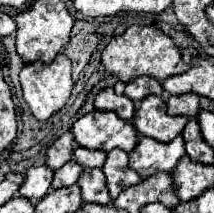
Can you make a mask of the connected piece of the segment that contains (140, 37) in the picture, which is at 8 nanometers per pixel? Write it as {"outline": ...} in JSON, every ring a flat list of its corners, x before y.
{"outline":[[133,24,121,36,113,38,101,54,101,64,105,66,105,70,109,74,119,78,121,82,127,82,125,84,125,96,131,98,133,102,141,102,141,98,145,98,149,94,163,96,163,86,159,82,163,82,169,76,181,74,189,68,181,60,181,52,177,50,175,42,167,34,163,34,155,26,141,26,141,24]]}

